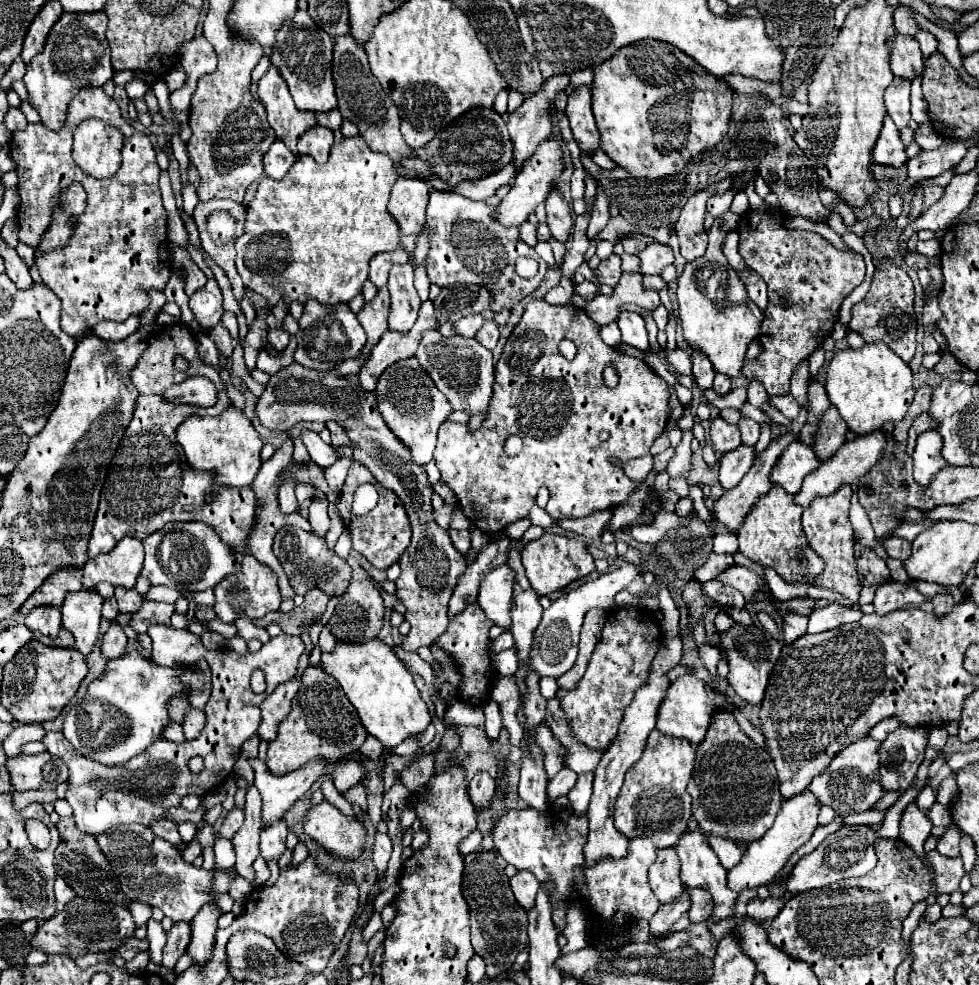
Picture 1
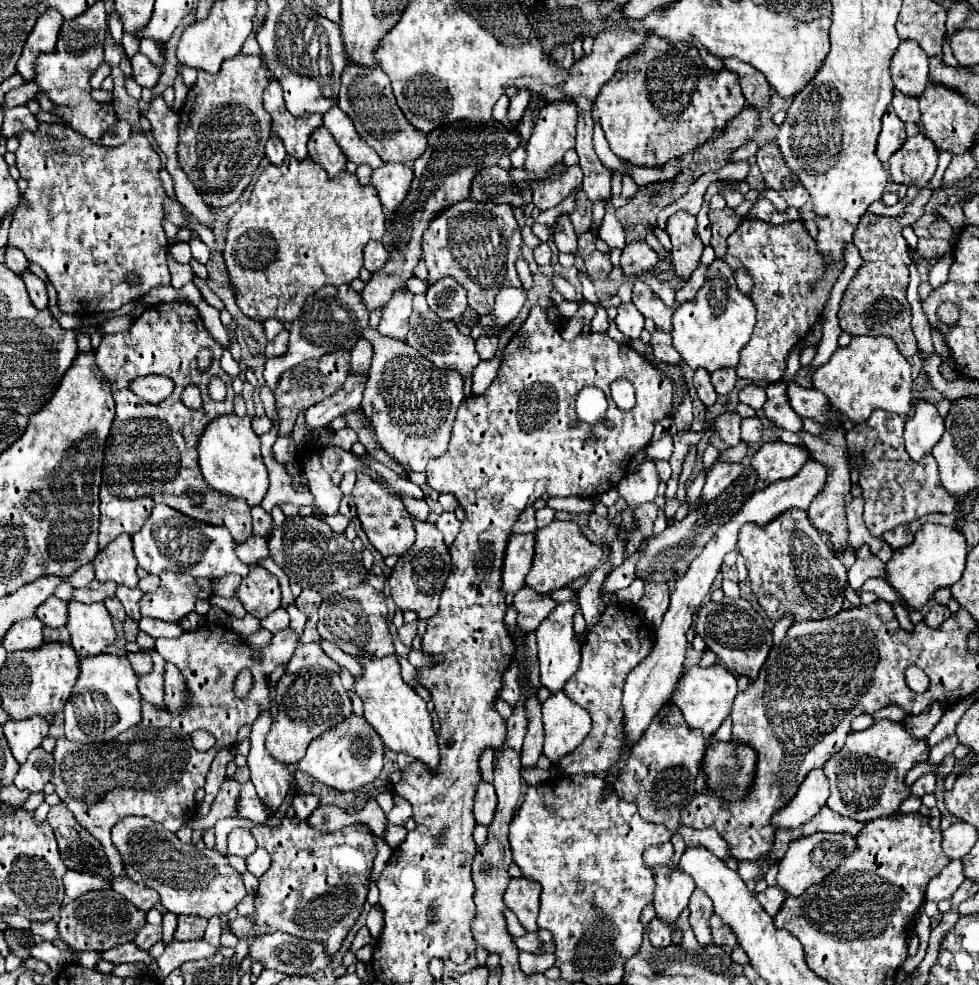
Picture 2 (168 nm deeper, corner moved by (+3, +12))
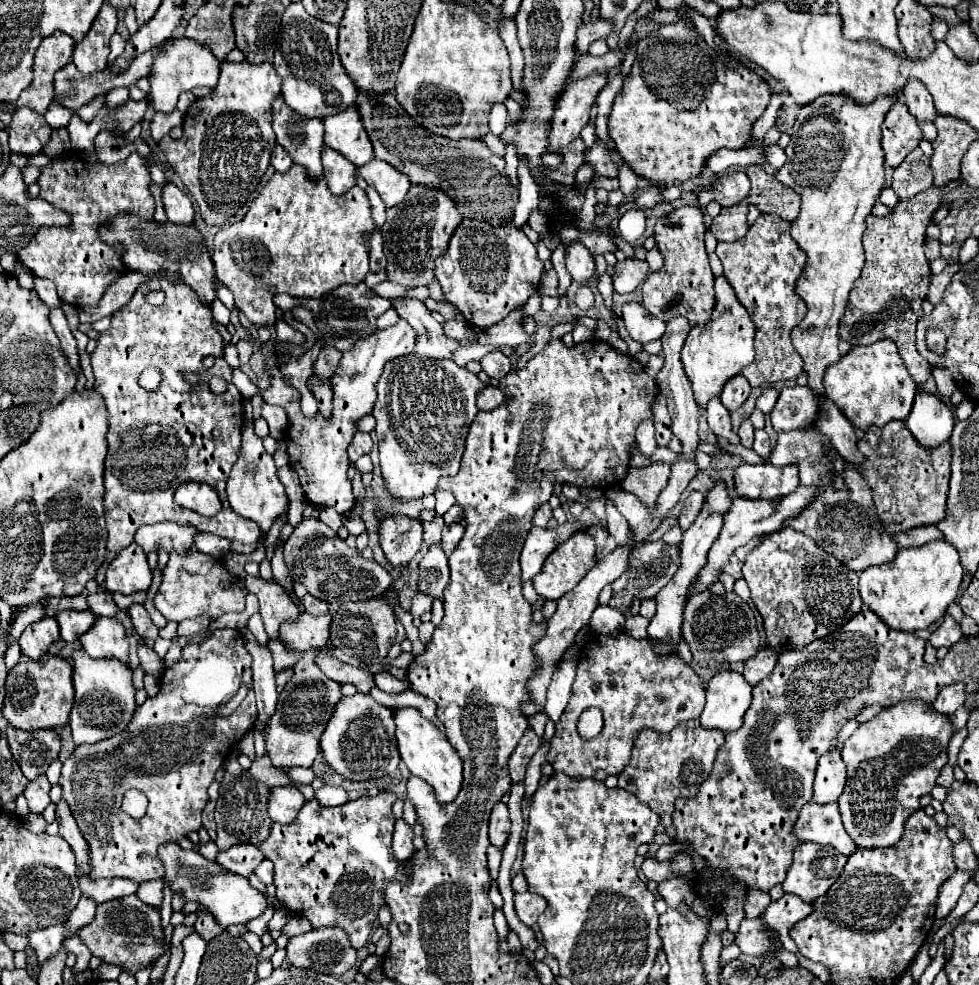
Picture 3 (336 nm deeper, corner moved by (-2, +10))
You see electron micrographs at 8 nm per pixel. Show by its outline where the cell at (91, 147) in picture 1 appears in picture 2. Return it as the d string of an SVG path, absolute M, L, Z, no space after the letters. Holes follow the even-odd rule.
M93 4L85 14L65 20L55 46L55 52L41 54L35 62L33 82L49 96L55 104L55 114L59 114L69 128L87 136L95 144L101 144L105 132L117 124L117 114L113 106L105 106L91 98L89 78L103 62L103 42L107 34L107 12L103 4Z

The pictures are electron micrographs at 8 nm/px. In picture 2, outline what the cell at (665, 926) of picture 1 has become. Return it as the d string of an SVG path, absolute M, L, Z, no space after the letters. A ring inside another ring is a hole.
M653 918L651 920L651 928L649 928L649 940L655 948L663 948L671 944L671 936L673 936L673 928L669 926L669 922L665 922L663 918Z

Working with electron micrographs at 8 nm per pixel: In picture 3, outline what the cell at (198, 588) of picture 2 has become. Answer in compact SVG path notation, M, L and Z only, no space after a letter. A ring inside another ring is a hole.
M190 548L188 554L178 554L176 550L170 552L170 560L164 566L162 584L154 598L154 604L166 620L182 622L186 618L218 618L226 612L242 612L246 606L246 594L248 590L244 586L244 580L232 576L226 570L222 558L214 558L198 552L196 548Z

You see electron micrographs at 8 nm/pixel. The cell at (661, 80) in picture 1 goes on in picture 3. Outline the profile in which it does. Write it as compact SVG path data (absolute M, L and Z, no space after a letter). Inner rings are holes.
M676 22L640 38L636 62L614 100L608 132L618 154L640 178L656 184L678 184L700 176L708 156L716 150L744 148L752 136L754 122L770 104L770 94L770 86L754 70L732 60L730 54L712 50L688 22Z

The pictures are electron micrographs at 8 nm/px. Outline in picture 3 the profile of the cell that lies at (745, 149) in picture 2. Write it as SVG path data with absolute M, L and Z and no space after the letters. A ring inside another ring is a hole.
M778 144L766 146L764 152L766 152L766 158L768 158L768 162L770 162L772 166L776 166L776 168L782 168L782 166L784 166L784 162L786 162L786 154L784 154L784 150L782 150Z

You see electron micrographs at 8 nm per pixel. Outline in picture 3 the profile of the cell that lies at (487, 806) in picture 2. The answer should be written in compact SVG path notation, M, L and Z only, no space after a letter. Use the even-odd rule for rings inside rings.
M504 802L494 806L494 812L490 814L490 844L496 848L504 848L510 834L510 816Z

